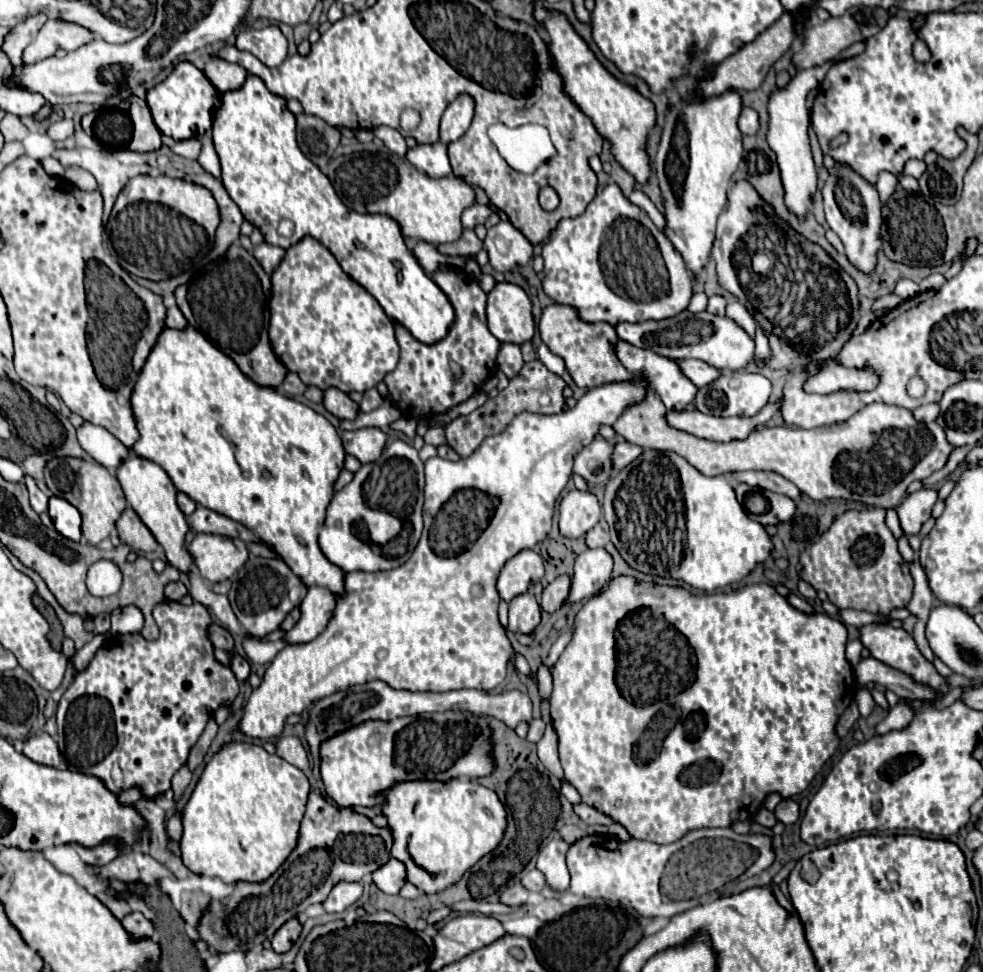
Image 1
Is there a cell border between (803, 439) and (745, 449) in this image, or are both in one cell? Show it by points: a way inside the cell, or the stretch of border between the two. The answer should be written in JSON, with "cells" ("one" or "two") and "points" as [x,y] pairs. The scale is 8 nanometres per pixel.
{"cells":"one","points":[[805,434]]}

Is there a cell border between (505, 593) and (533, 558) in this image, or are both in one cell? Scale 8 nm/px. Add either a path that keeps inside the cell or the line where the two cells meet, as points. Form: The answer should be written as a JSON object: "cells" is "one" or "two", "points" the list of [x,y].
{"cells":"one","points":[[505,590],[514,563]]}

